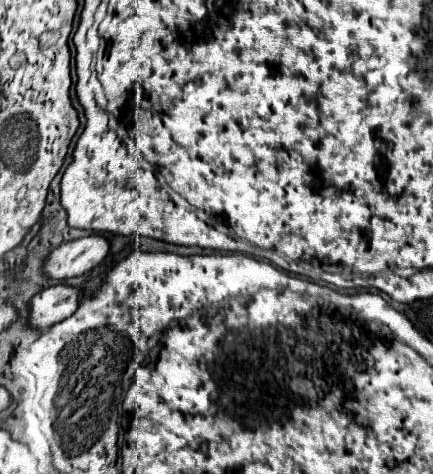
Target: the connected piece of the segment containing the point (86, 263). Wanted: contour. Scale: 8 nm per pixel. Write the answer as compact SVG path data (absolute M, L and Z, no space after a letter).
M88 235L54 249L44 261L44 273L50 279L78 277L96 267L110 253L110 241L102 235Z

